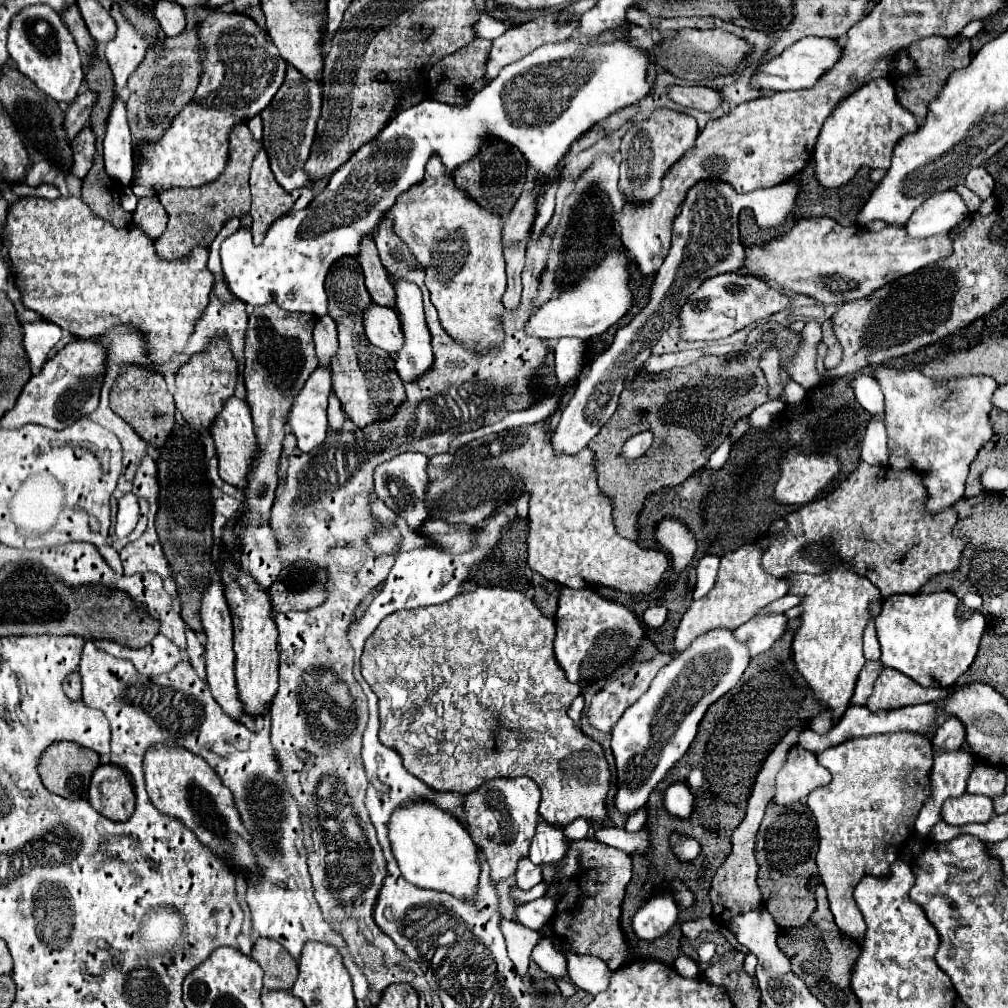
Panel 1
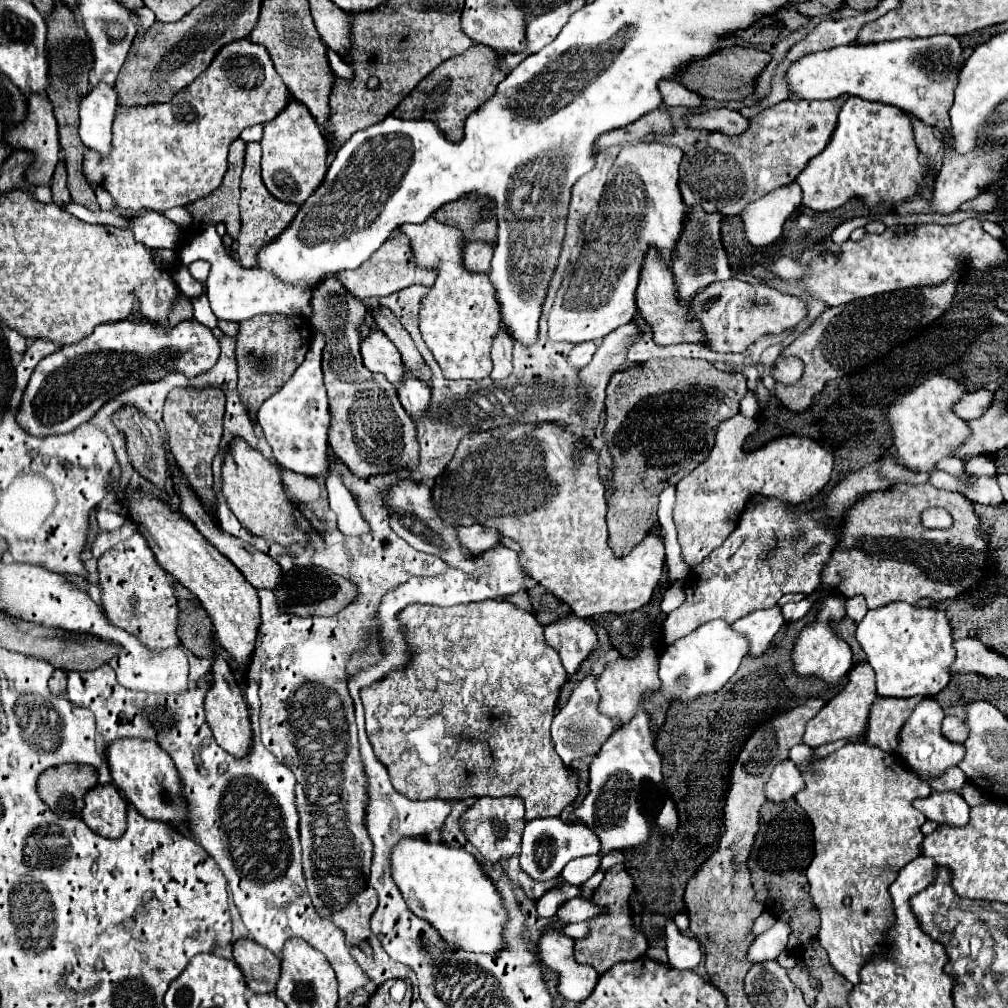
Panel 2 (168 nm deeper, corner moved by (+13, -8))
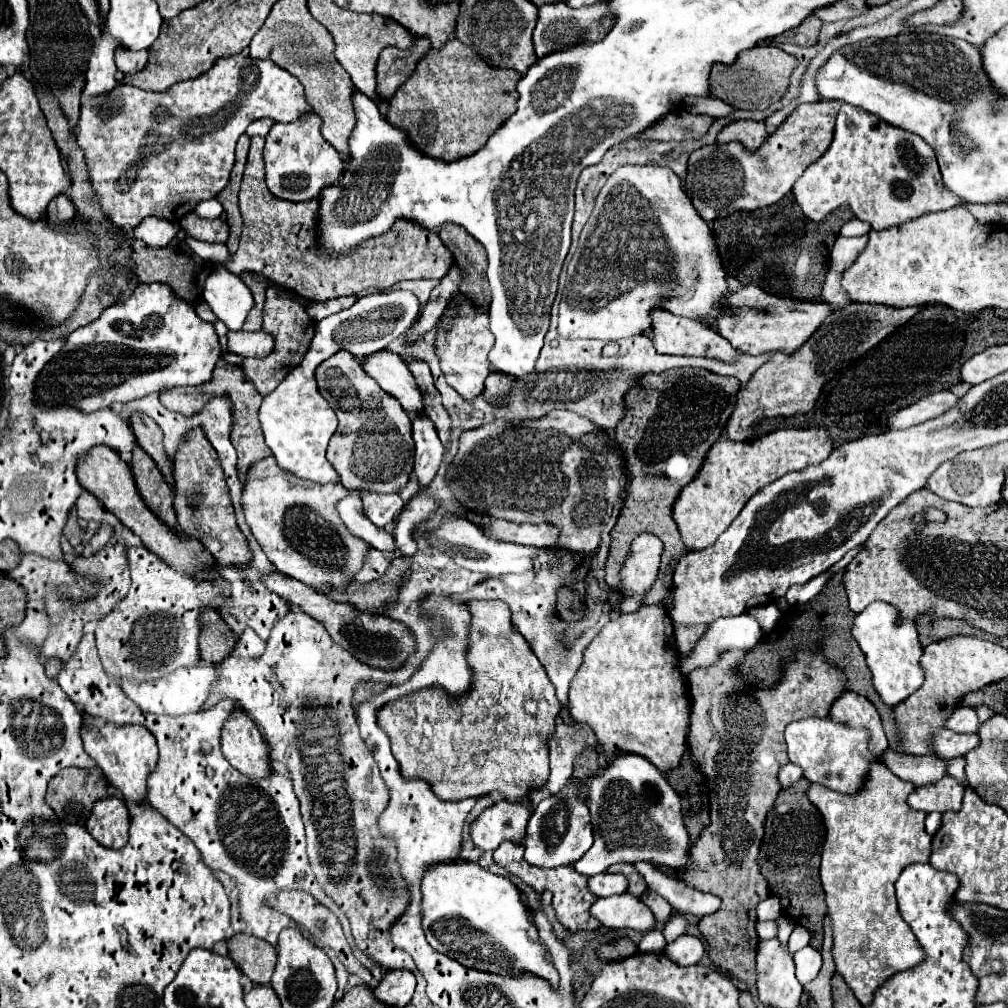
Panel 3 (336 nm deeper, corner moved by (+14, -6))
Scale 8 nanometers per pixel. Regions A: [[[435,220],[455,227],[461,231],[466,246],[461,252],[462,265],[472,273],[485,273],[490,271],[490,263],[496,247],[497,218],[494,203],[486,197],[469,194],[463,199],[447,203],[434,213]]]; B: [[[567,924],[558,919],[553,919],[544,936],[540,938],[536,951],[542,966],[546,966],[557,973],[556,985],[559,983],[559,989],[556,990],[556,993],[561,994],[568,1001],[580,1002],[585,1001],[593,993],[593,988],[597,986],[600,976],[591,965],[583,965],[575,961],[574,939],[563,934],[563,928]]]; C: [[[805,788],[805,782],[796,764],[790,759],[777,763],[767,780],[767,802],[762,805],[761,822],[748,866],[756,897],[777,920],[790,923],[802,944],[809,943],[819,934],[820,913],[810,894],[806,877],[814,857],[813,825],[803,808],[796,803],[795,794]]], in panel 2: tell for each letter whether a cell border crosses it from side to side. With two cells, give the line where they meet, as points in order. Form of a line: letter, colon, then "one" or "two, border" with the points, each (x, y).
A: two, border (466, 244), (470, 241), (495, 244)
B: one
C: two, border (794, 798), (792, 797), (781, 802), (767, 800)

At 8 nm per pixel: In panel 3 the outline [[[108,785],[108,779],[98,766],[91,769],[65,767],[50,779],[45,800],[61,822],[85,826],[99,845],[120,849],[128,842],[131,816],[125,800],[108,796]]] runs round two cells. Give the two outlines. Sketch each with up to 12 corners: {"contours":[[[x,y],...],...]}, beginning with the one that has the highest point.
{"contours":[[[98,766],[65,767],[50,779],[46,804],[61,822],[85,826],[109,797]],[[109,796],[93,805],[85,829],[99,845],[128,842],[128,803]]]}

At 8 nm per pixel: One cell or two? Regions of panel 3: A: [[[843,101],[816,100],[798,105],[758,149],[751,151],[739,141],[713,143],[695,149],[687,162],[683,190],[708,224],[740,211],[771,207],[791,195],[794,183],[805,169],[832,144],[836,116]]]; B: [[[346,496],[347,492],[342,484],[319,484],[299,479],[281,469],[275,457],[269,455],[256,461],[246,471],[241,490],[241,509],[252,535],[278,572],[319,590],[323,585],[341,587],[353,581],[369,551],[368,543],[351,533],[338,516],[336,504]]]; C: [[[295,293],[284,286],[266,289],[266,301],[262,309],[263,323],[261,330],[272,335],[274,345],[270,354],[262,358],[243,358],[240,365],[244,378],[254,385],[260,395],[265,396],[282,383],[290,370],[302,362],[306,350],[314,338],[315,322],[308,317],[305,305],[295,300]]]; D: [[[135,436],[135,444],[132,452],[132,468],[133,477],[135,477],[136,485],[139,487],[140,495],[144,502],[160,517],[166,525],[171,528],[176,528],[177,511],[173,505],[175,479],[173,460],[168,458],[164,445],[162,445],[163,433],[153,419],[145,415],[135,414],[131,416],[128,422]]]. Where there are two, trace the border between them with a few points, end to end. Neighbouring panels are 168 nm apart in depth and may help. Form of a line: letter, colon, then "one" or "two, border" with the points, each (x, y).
A: one
B: one
C: one
D: two, border (135, 444), (152, 459), (163, 478), (173, 490)

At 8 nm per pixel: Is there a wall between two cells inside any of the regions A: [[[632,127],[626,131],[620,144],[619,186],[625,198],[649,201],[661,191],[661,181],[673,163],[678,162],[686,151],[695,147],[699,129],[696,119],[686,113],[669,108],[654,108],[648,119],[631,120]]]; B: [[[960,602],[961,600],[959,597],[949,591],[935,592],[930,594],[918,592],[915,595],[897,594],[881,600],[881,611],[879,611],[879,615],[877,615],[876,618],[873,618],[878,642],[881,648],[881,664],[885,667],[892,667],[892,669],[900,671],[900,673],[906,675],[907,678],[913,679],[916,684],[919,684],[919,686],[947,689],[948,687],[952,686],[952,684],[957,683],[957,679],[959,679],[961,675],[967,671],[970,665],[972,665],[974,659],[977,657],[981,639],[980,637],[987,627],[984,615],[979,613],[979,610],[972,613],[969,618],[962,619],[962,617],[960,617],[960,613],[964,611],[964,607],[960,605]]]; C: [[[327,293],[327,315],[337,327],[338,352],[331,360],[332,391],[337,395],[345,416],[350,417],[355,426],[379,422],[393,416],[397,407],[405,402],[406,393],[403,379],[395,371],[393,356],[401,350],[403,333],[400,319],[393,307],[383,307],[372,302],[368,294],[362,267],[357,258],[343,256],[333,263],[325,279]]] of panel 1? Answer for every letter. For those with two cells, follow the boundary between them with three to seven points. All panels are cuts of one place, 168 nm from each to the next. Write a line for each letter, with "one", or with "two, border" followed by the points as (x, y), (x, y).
A: one
B: one
C: two, border (371, 301), (361, 311), (364, 334), (375, 346), (385, 350), (392, 356)

